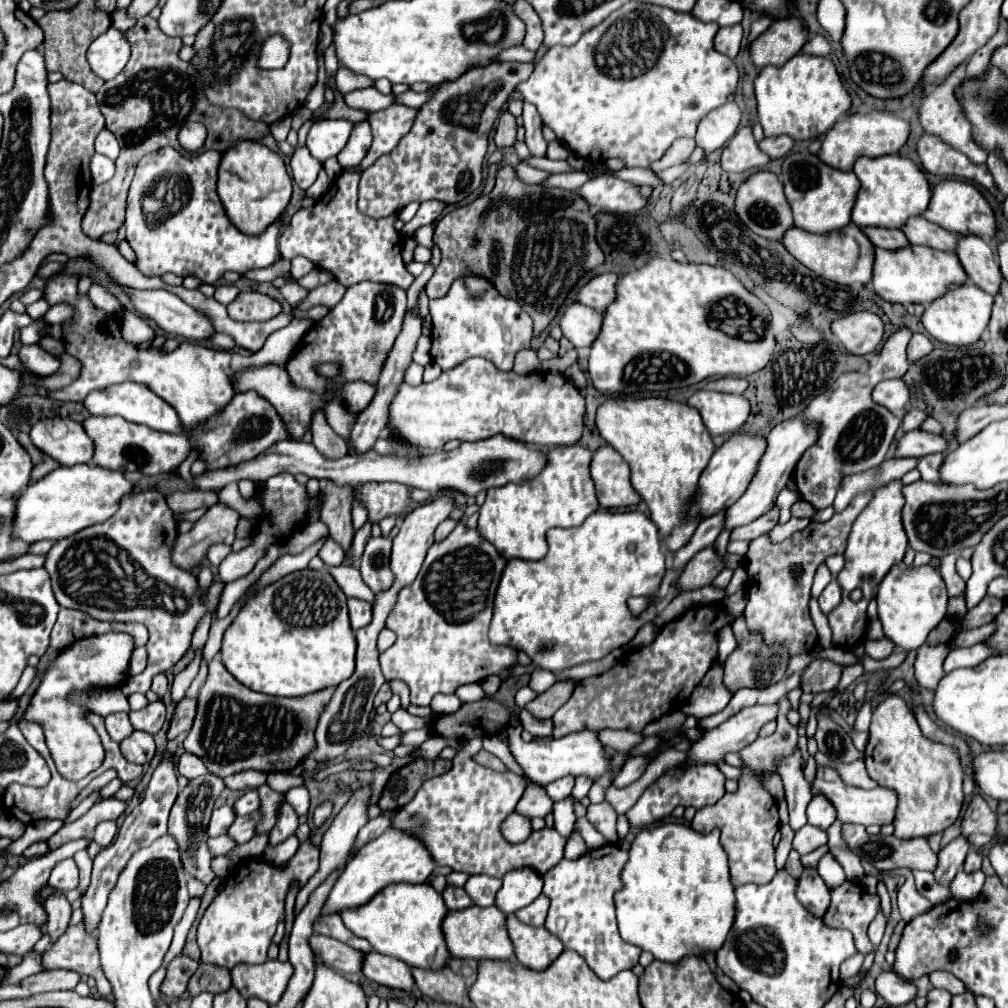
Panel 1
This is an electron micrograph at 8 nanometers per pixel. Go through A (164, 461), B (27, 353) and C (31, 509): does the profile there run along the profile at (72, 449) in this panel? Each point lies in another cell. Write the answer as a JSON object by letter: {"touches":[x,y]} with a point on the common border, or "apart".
{"A":{"touches":[91,440]},"B":"apart","C":{"touches":[75,464]}}

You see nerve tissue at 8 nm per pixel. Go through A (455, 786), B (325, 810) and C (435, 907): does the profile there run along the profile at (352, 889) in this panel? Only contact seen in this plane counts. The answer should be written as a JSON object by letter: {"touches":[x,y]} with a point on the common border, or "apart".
{"A":{"touches":[419,839]},"B":"apart","C":{"touches":[379,891]}}

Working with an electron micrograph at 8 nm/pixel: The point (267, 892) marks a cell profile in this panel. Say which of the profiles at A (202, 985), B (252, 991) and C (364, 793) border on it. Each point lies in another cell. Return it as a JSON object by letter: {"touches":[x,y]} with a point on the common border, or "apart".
{"A":{"touches":[215,965]},"B":{"touches":[249,963]},"C":{"touches":[313,872]}}

